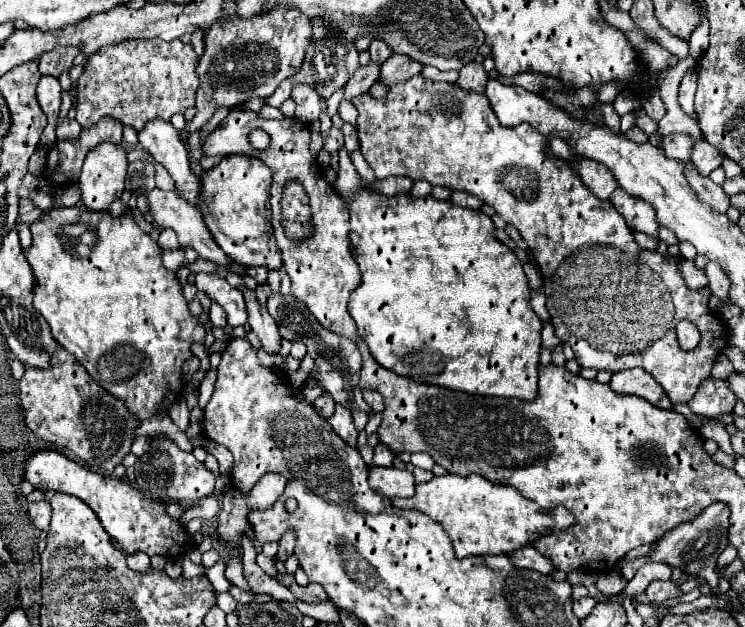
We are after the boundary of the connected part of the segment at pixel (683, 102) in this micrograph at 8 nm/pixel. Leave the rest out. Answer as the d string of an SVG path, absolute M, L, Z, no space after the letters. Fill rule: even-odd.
M689 69L685 73L685 77L681 79L681 89L679 89L679 105L687 115L693 115L693 95L695 95L695 83L697 83L697 75L693 69Z

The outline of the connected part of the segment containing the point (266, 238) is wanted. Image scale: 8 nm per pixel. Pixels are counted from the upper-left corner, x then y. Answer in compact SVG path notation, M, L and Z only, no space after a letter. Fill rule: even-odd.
M227 155L219 165L203 175L199 211L203 213L203 221L217 245L235 263L245 267L265 265L269 269L281 269L283 261L273 237L267 185L271 185L271 171L261 163L261 159L249 155Z

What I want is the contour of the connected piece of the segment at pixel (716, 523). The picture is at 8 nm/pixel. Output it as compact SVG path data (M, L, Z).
M713 503L697 519L689 523L681 523L673 531L669 531L669 535L663 535L655 543L657 549L653 549L647 555L647 561L667 563L671 569L681 569L683 565L683 573L703 577L709 583L709 587L715 591L719 585L719 573L715 571L715 565L717 565L717 557L727 547L727 541L725 541L727 527L729 527L729 509L723 503Z

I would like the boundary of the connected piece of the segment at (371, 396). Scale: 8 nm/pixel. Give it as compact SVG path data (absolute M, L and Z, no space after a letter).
M365 389L363 397L365 397L365 401L369 403L369 407L373 411L383 411L383 397L381 397L381 393L377 393L373 389Z

